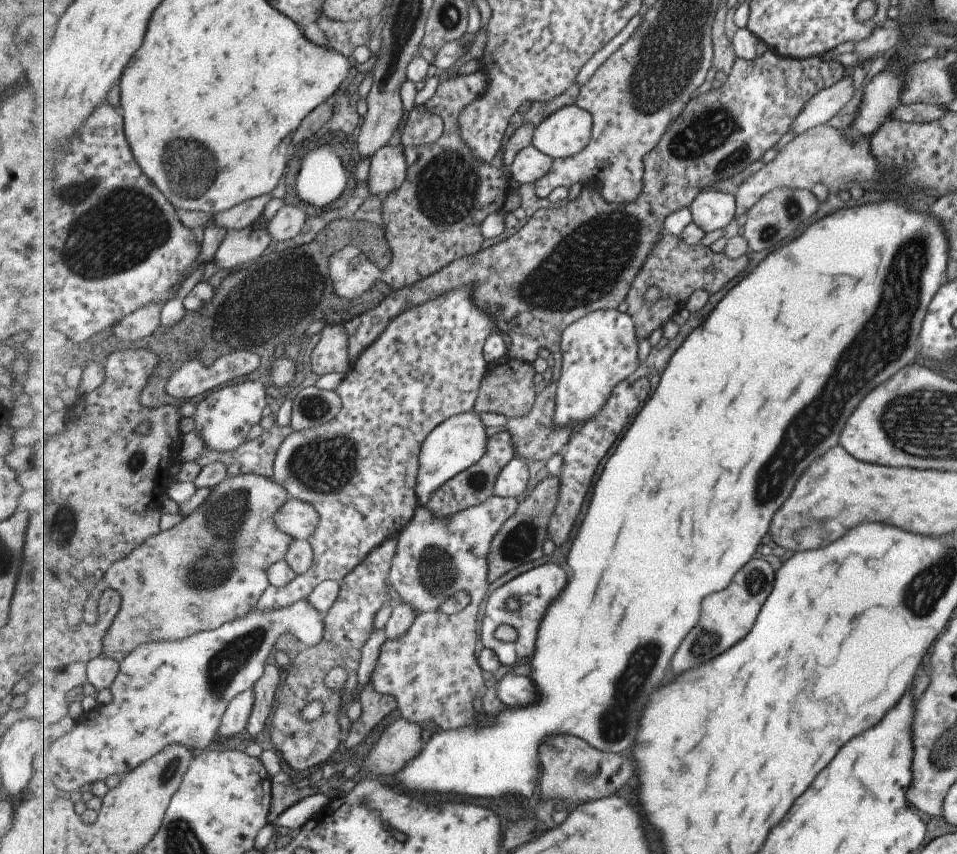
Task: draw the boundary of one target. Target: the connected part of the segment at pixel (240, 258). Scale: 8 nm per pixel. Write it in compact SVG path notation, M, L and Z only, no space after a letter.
M251 226L241 230L231 229L220 247L216 250L214 261L219 268L233 268L251 262L263 254L273 242L266 227Z

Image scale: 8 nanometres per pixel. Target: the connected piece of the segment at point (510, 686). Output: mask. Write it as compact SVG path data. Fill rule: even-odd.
M506 674L497 684L497 698L511 708L523 708L537 702L537 686L529 676Z

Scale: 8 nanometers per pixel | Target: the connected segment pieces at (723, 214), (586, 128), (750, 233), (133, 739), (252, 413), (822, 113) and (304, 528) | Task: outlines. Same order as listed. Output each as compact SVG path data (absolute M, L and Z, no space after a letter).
M707 188L690 206L694 223L706 233L724 229L736 218L736 195Z
M569 105L547 117L535 130L532 144L554 159L575 157L592 141L594 116Z
M780 188L767 193L748 212L748 218L744 224L745 238L748 240L750 252L767 252L781 242L791 242L800 236L805 228L805 220L809 220L817 210L817 200L811 192L805 189Z
M303 599L294 603L291 606L277 609L274 611L267 611L263 613L257 610L251 611L247 616L239 617L236 621L228 622L224 624L220 629L215 629L214 631L203 631L194 634L192 637L184 638L183 640L170 641L170 640L158 640L153 642L148 642L138 646L133 654L129 654L129 658L125 658L121 662L121 672L119 672L119 682L115 682L111 686L113 690L113 696L115 700L101 708L101 712L89 712L85 718L83 718L83 713L78 715L76 718L71 720L71 726L60 733L57 738L54 739L54 743L51 745L49 752L47 750L39 750L38 754L32 756L32 780L36 783L51 783L55 788L57 788L64 795L75 796L88 789L89 785L93 784L96 780L107 780L109 776L113 774L119 774L124 776L126 773L131 772L131 770L136 769L140 764L153 758L156 754L159 754L162 750L168 748L168 746L183 746L189 750L193 751L193 754L198 754L206 749L217 746L217 740L219 739L220 726L222 723L222 718L228 710L228 706L232 704L232 700L246 690L253 688L256 682L260 680L265 672L267 666L267 658L271 656L273 648L275 648L275 642L279 638L280 634L285 634L285 632L293 634L297 637L306 648L311 648L317 646L324 637L324 623L325 614L318 611L312 603L307 599Z
M239 382L232 386L226 386L203 398L197 404L195 430L201 433L206 447L218 452L229 452L229 450L242 451L245 442L248 441L249 430L261 422L261 418L267 414L267 390L265 385L259 382Z
M848 71L840 81L835 82L828 89L820 90L812 97L790 129L793 129L797 136L801 131L805 132L814 126L825 125L829 118L849 102L853 91L851 73Z
M303 499L289 500L275 518L282 531L304 541L309 541L320 526L320 512Z

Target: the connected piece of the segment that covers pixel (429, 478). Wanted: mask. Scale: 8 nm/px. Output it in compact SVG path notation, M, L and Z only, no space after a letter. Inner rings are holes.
M474 409L442 422L424 442L420 454L420 474L418 475L418 496L421 505L428 504L432 494L460 472L476 465L488 452L489 436L483 418Z

